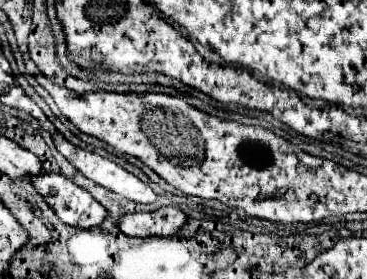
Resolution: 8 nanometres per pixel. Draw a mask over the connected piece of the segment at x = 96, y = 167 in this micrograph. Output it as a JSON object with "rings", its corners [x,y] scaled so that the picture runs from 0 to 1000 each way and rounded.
{"rings":[[[79,358],[79,409],[90,409],[90,416],[112,437],[112,452],[117,452],[123,466],[139,473],[144,509],[150,509],[150,530],[161,538],[161,552],[172,552],[172,559],[177,559],[177,566],[183,566],[183,573],[188,573],[188,581],[193,581],[221,624],[232,624],[243,645],[253,645],[253,652],[264,652],[264,659],[297,674],[297,681],[313,688],[313,695],[330,695],[330,703],[351,710],[351,717],[362,717],[362,724],[379,724],[379,731],[417,731],[417,724],[428,717],[428,695],[411,681],[411,667],[401,667],[395,652],[384,652],[384,645],[379,645],[373,631],[362,631],[357,616],[335,609],[324,588],[292,573],[292,566],[281,566],[281,559],[270,559],[270,552],[259,552],[259,545],[221,538],[221,530],[210,530],[204,516],[193,516],[188,502],[177,502],[172,480],[166,480],[166,473],[134,437],[134,423],[112,401],[112,387],[106,387],[95,366],[84,366],[84,358]]]}

